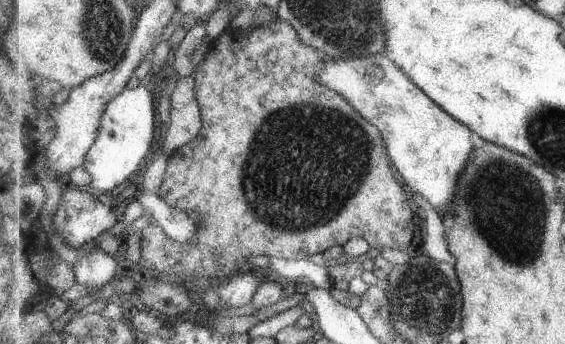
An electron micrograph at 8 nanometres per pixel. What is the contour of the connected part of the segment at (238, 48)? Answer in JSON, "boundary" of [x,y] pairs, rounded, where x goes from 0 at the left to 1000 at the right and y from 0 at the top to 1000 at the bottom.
{"boundary":[[[497,52],[487,70],[444,93],[430,93],[405,73],[388,110],[377,116],[365,169],[350,186],[345,209],[347,276],[358,320],[359,372],[349,401],[338,407],[324,430],[308,436],[301,451],[292,523],[281,558],[299,599],[317,602],[343,625],[354,677],[343,701],[322,706],[306,698],[287,663],[265,645],[250,672],[250,747],[242,762],[250,776],[260,785],[281,785],[288,797],[285,805],[292,797],[310,802],[319,794],[333,794],[335,802],[345,802],[345,808],[363,802],[386,831],[388,823],[407,814],[419,791],[439,782],[437,750],[446,744],[467,741],[529,756],[529,750],[545,750],[554,738],[577,741],[577,727],[582,721],[596,712],[609,718],[632,686],[648,692],[653,709],[673,733],[685,718],[727,730],[727,703],[735,692],[735,645],[731,645],[735,616],[727,605],[720,558],[713,552],[706,523],[699,523],[699,500],[688,488],[688,448],[685,448],[678,395],[660,360],[653,360],[639,331],[628,326],[619,297],[563,235],[563,215],[579,186],[579,174],[581,166],[568,145],[540,128],[529,108],[527,87],[513,64]]]}

